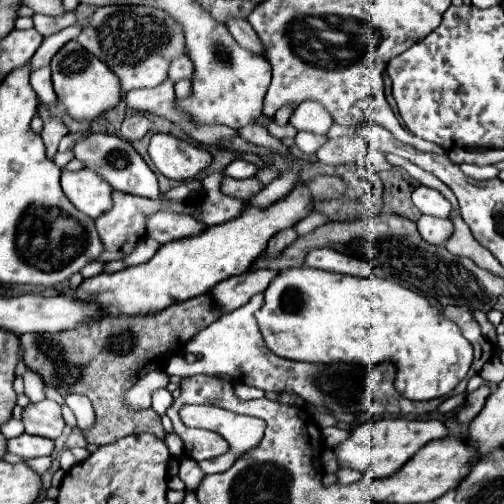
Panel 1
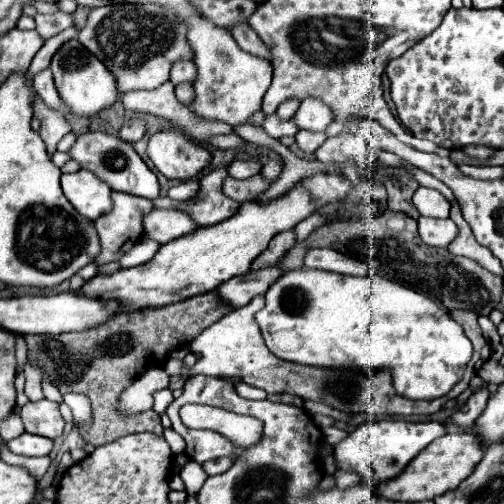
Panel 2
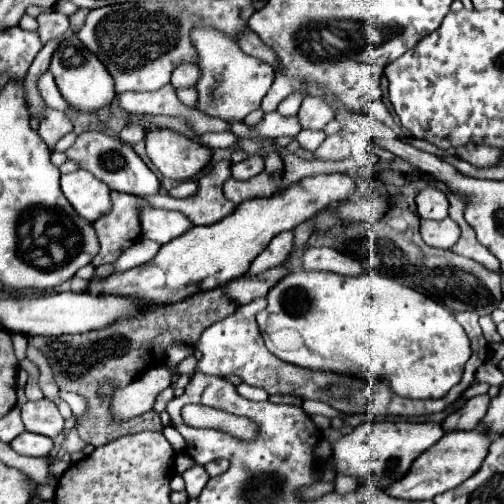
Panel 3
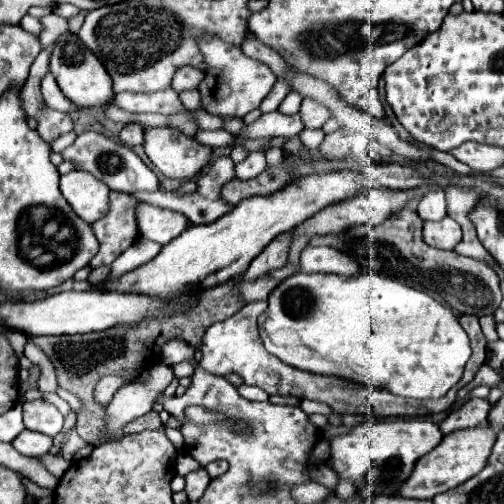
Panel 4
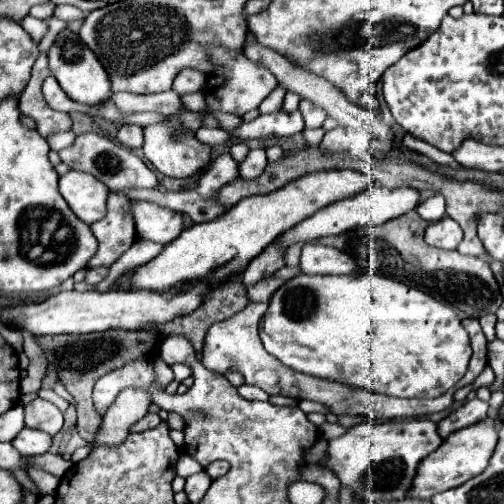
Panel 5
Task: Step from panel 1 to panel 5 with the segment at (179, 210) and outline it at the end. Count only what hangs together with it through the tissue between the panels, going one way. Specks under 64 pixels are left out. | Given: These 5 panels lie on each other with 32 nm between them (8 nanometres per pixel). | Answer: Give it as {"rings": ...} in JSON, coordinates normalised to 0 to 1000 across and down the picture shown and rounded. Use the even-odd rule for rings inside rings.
{"rings":[[[218,381],[214,425],[183,444],[183,460],[198,484],[194,500],[175,516],[175,532],[222,528],[270,476],[270,444],[262,433],[262,397],[246,385]]]}

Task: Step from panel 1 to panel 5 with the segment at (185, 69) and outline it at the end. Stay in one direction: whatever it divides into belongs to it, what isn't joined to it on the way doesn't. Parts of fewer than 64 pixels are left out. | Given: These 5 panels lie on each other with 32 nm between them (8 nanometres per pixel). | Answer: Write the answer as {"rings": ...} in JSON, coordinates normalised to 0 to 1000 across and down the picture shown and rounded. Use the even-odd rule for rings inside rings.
{"rings":[[[365,135],[361,143],[349,147],[345,155],[345,179],[353,187],[373,187],[373,183],[393,183],[405,167],[405,155],[409,147],[397,143],[397,139],[385,139],[385,135]]]}

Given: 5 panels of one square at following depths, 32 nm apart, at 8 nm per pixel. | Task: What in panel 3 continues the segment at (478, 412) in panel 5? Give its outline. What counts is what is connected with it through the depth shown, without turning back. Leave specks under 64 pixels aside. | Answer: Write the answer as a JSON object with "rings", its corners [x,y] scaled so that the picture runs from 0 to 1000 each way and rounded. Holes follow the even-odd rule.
{"rings":[[[952,782],[952,786],[940,786],[933,790],[917,810],[901,813],[881,837],[877,845],[885,853],[937,853],[952,841],[964,810],[968,810],[968,794],[972,786],[968,782]]]}

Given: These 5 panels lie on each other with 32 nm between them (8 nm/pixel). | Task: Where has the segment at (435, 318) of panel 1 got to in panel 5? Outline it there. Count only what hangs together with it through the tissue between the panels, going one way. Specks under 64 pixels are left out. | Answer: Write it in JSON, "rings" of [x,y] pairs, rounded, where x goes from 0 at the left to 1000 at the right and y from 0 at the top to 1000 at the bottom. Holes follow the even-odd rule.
{"rings":[[[591,544],[575,552],[540,583],[532,615],[516,639],[516,671],[524,690],[579,734],[794,790],[877,786],[921,746],[937,706],[917,631],[893,607],[873,603],[825,571],[750,544]]]}

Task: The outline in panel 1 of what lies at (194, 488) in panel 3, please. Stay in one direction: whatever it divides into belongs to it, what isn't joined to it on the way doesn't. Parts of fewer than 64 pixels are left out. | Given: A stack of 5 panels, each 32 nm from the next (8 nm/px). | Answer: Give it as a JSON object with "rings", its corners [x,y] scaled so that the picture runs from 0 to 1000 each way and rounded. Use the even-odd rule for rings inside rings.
{"rings":[[[361,905],[353,917],[357,917],[357,929],[353,929],[357,952],[369,960],[369,972],[385,976],[385,972],[393,968],[397,952],[405,948],[405,937],[401,937],[401,933],[393,929],[393,921],[389,921],[381,909],[373,909],[373,905]]]}

